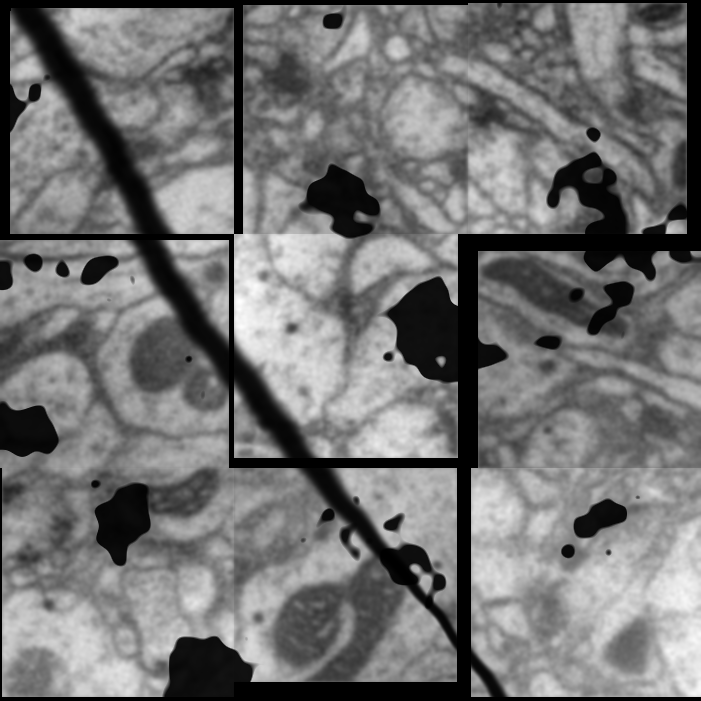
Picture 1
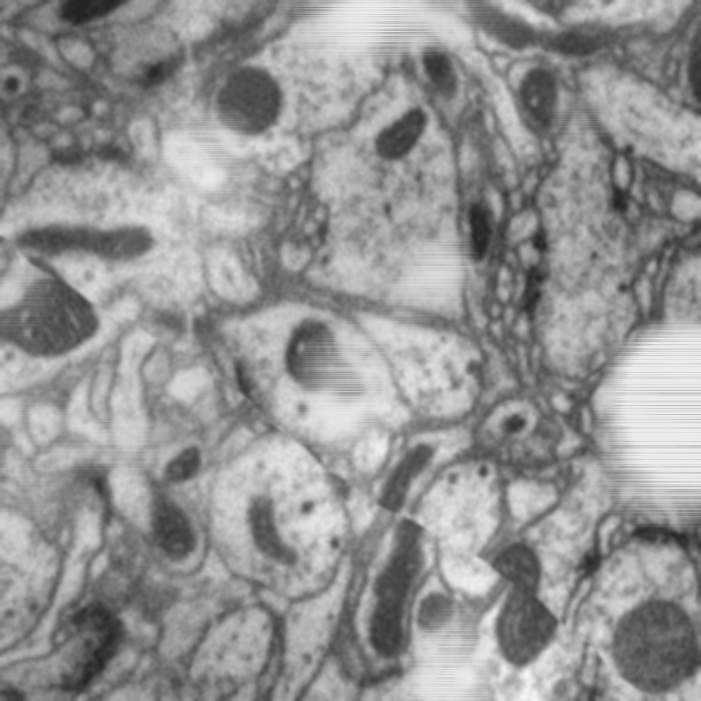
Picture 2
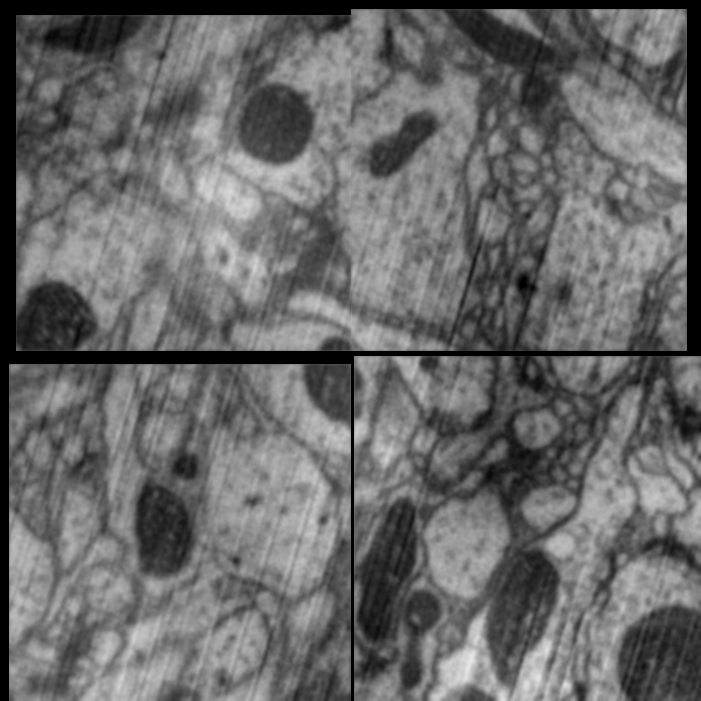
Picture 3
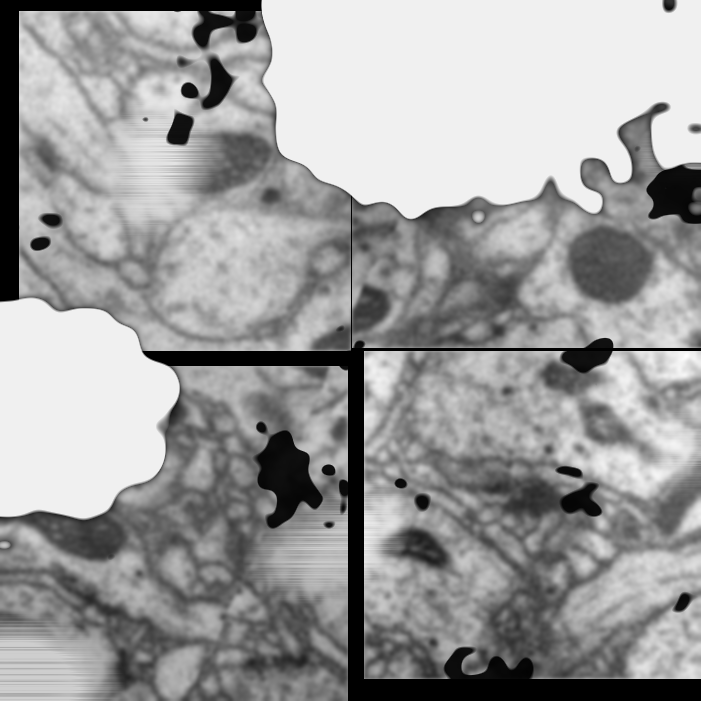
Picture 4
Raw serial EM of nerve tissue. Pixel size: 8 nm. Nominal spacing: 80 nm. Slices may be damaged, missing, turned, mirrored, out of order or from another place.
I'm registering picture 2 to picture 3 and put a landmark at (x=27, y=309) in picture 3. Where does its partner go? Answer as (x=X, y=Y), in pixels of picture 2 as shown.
(x=24, y=303)

